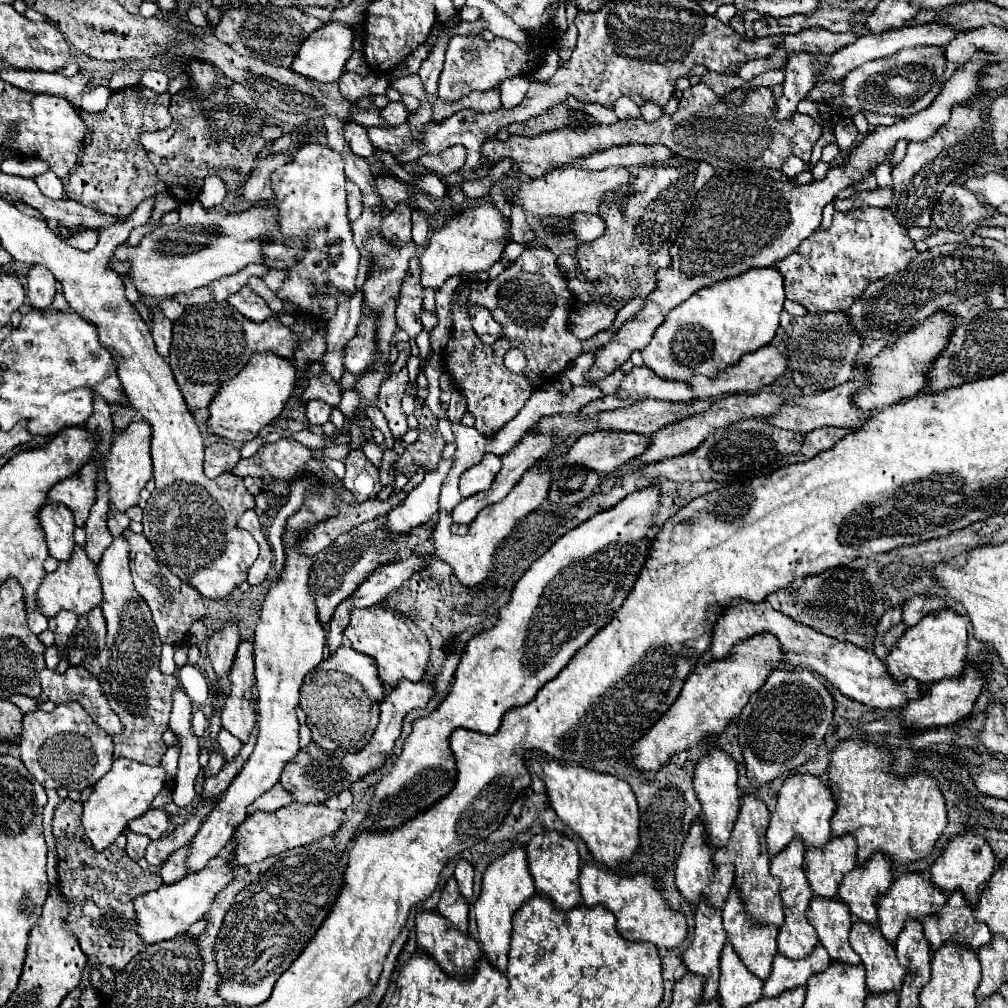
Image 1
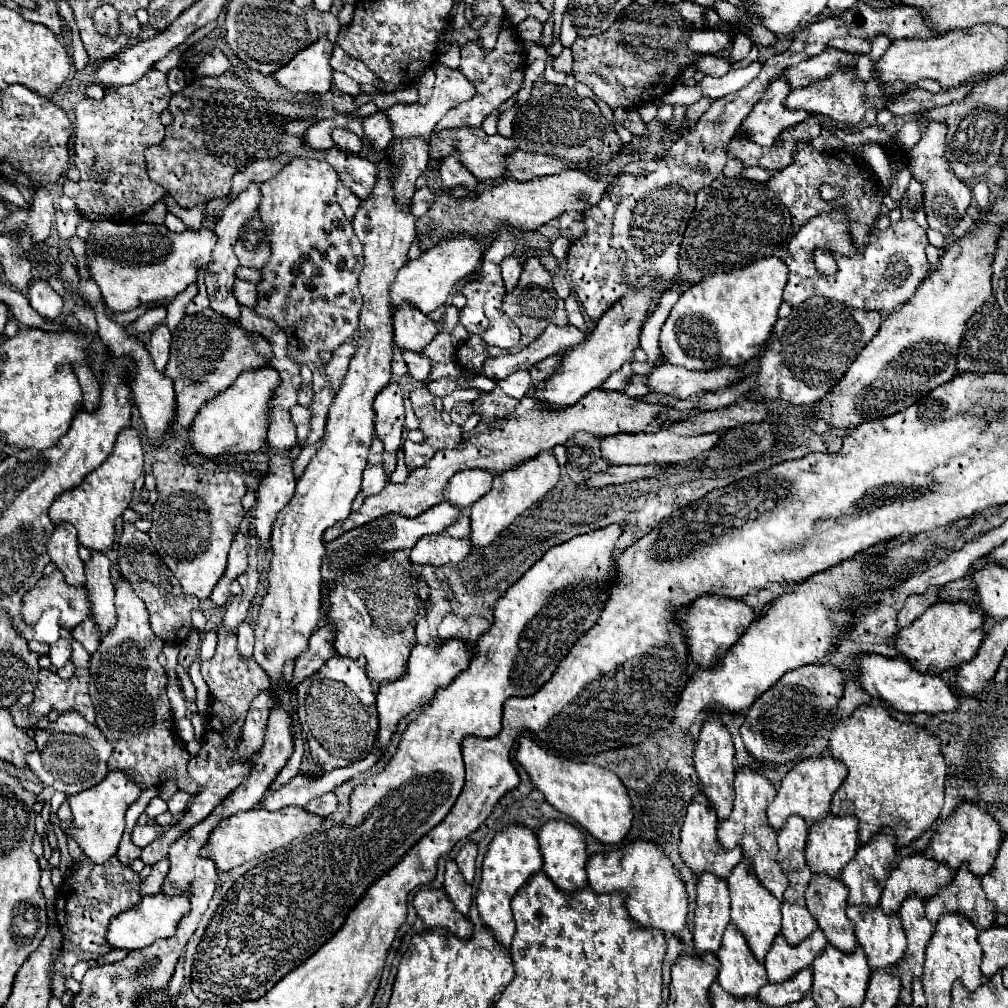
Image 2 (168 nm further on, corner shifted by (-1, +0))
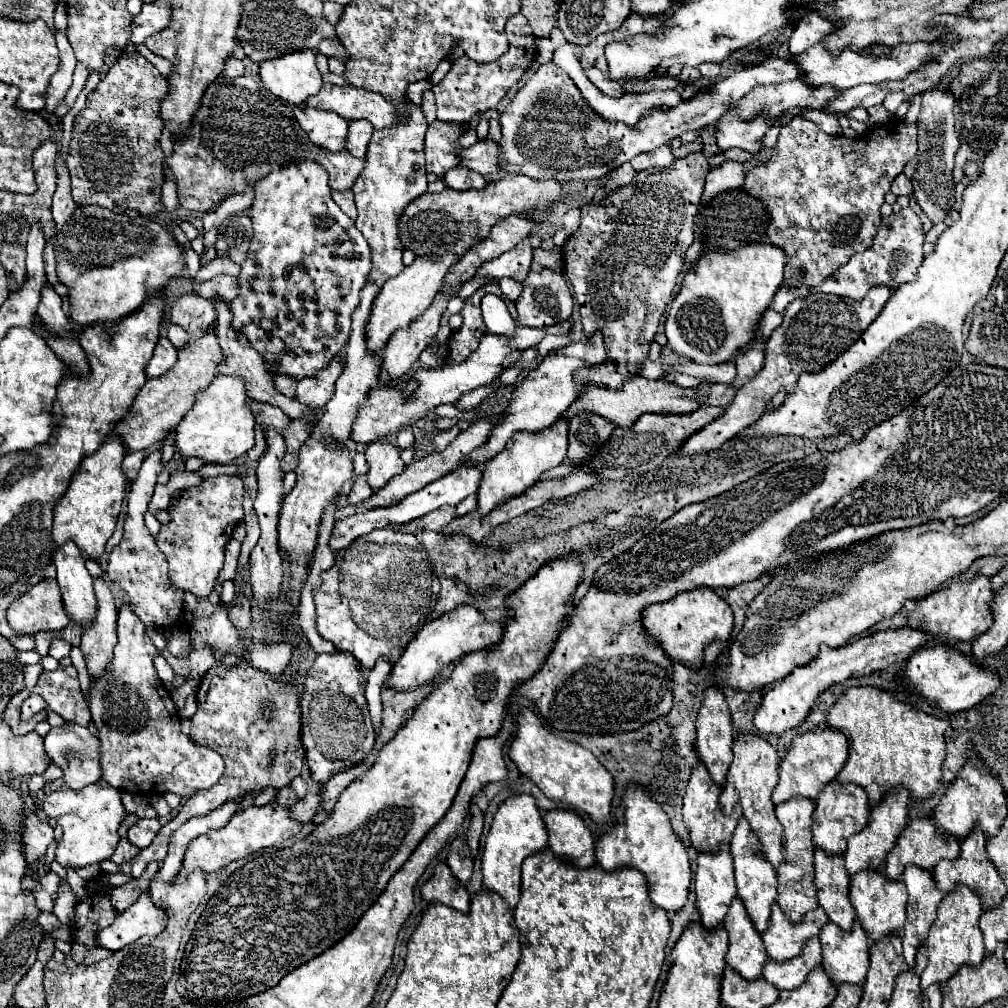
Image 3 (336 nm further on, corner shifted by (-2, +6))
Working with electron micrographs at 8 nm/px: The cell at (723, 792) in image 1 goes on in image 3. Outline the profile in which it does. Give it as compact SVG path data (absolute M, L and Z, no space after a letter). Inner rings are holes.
M706 688L704 700L696 718L698 756L706 764L712 780L726 782L726 772L732 762L732 720L724 694L718 688Z

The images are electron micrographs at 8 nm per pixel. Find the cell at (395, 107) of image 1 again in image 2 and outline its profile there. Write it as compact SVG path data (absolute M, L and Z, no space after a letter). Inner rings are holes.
M381 110L367 116L365 118L365 136L369 136L371 146L375 150L385 150L389 146L389 142L393 140L393 136L391 136L391 120L387 120L387 116L383 116Z

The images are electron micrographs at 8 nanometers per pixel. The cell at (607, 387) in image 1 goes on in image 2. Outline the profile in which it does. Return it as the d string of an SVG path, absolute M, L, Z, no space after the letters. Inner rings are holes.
M631 376L631 380L627 382L625 390L623 390L627 396L635 398L635 396L645 396L647 392L651 392L647 386L645 386L645 378L643 376Z

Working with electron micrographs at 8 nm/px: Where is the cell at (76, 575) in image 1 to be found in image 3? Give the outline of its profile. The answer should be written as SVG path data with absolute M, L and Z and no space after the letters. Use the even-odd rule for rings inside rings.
M42 580L24 592L6 610L6 620L12 630L24 636L42 630L62 630L70 622L56 580Z

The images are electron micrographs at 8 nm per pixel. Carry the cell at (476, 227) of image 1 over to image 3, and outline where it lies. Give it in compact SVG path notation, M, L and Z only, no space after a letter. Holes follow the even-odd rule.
M434 256L434 258L416 258L412 266L404 268L396 278L390 278L378 296L374 298L370 318L366 324L366 346L370 352L378 354L384 350L386 342L398 328L408 328L412 320L422 316L422 312L432 304L434 296L438 294L444 276L458 262L458 256Z

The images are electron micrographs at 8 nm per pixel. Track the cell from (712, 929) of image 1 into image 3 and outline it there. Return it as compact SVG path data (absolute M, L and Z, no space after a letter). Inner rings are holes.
M724 846L720 854L698 854L694 890L702 924L708 930L720 926L724 922L732 898L736 896L730 846Z

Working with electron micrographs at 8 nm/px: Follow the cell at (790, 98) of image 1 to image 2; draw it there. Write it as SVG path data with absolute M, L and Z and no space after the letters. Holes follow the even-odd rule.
M779 76L765 92L765 96L755 104L753 112L743 120L741 128L749 134L749 138L761 146L773 146L775 138L789 126L803 122L809 118L809 112L791 112L783 108L783 100L787 100L791 86L785 76Z

